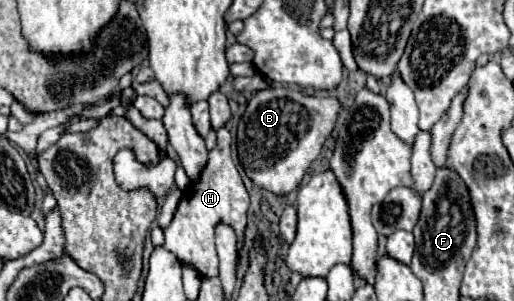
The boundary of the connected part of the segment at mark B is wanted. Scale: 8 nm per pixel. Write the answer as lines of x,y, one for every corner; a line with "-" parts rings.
270,86
266,90
254,92
238,124
238,156
244,166
246,176
252,178
254,184
274,194
292,192
300,184
310,164
320,156
326,138
334,130
338,114
340,114
340,100
336,96
310,96
290,86
276,86
276,88

